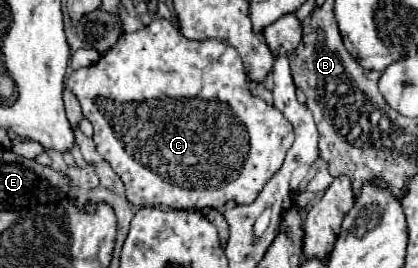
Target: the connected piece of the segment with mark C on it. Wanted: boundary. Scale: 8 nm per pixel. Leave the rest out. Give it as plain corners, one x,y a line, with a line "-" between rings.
152,20
148,26
134,34
122,34
120,40
110,48
106,54
100,56
100,60
92,66
74,70
68,80
66,88
72,90
82,106
84,118
88,118
94,126
94,142
98,154
112,166
112,170
122,178
126,186
126,198
134,206
168,206
168,208
198,208
198,210
210,210
210,208
224,208
226,202
236,202
236,204
252,204
258,196
258,192
266,186
266,180
278,172
282,166
282,160
286,158
286,152
290,150
294,142
294,130
292,124
274,108
272,104
264,102
262,98
254,96
248,88
248,76
242,64
242,58
238,56
236,48
230,48
230,44
206,38
206,40
190,40
180,34
180,30
170,22
170,20

